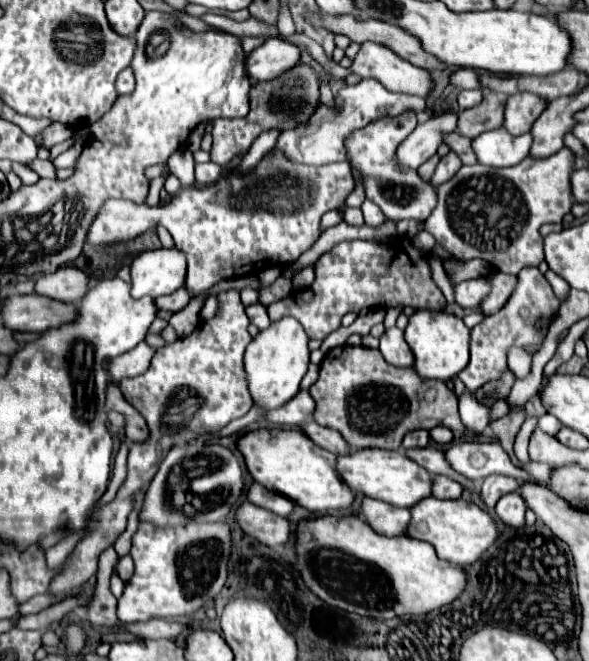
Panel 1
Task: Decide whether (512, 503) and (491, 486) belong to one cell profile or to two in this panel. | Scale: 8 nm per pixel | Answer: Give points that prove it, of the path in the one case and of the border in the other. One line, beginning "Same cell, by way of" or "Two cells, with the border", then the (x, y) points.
Two cells, with the border (493, 512), (495, 510), (495, 506), (498, 504), (498, 501), (500, 500), (500, 497), (503, 497), (508, 493), (519, 492)

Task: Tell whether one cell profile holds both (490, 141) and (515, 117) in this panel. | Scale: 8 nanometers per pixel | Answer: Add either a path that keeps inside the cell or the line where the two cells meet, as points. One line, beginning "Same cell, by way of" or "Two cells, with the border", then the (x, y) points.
Two cells, with the border (503, 127), (507, 129), (507, 132), (510, 132), (512, 135), (515, 136), (523, 135), (530, 132)

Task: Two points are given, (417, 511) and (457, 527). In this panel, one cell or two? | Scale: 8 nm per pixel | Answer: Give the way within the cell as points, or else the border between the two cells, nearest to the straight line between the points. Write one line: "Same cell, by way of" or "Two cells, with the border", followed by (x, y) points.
Same cell, by way of (458, 525)

